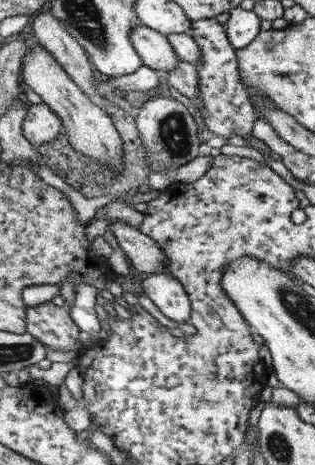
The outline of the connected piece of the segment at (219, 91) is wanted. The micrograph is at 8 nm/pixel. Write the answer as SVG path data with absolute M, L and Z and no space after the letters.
M203 19L192 22L194 28L191 34L195 43L199 44L202 61L198 67L198 78L201 79L201 95L199 102L203 103L201 117L207 130L215 136L252 136L253 125L258 119L249 94L240 78L236 50L231 47L226 36L225 25L216 19Z

